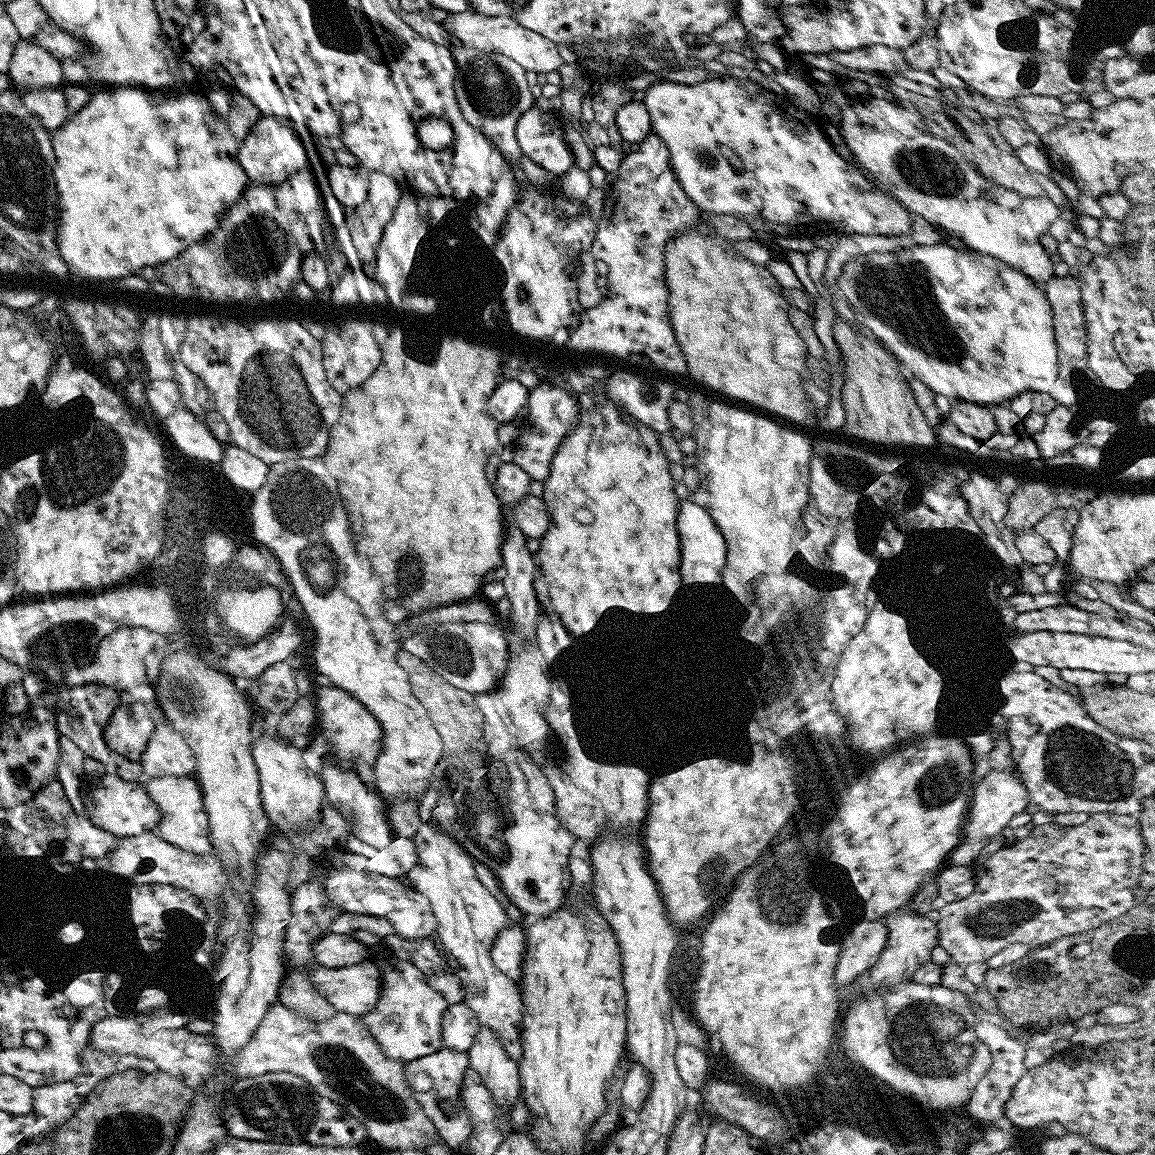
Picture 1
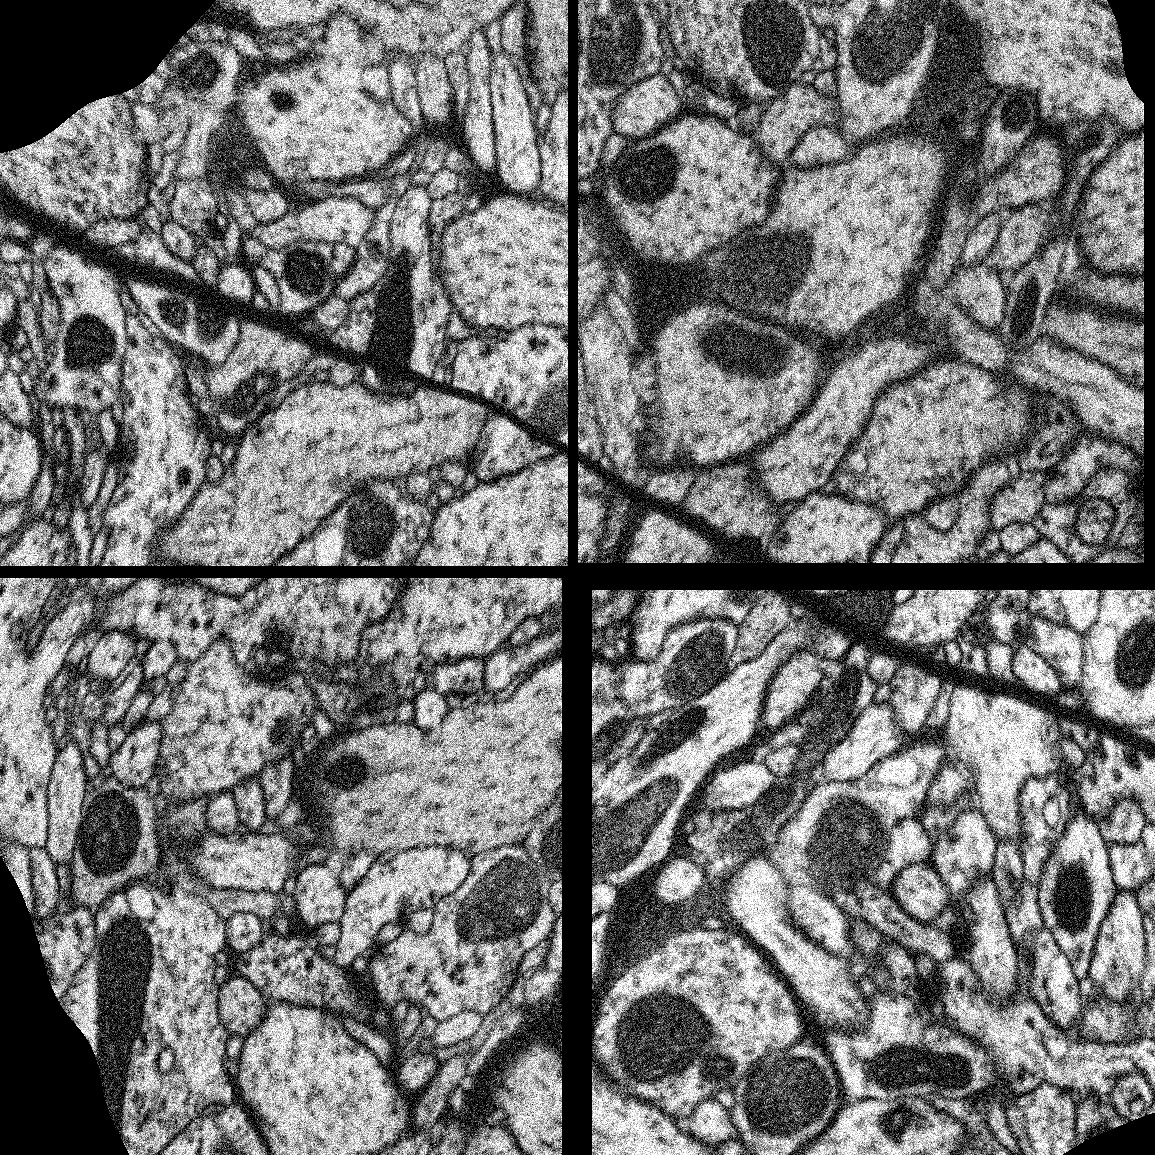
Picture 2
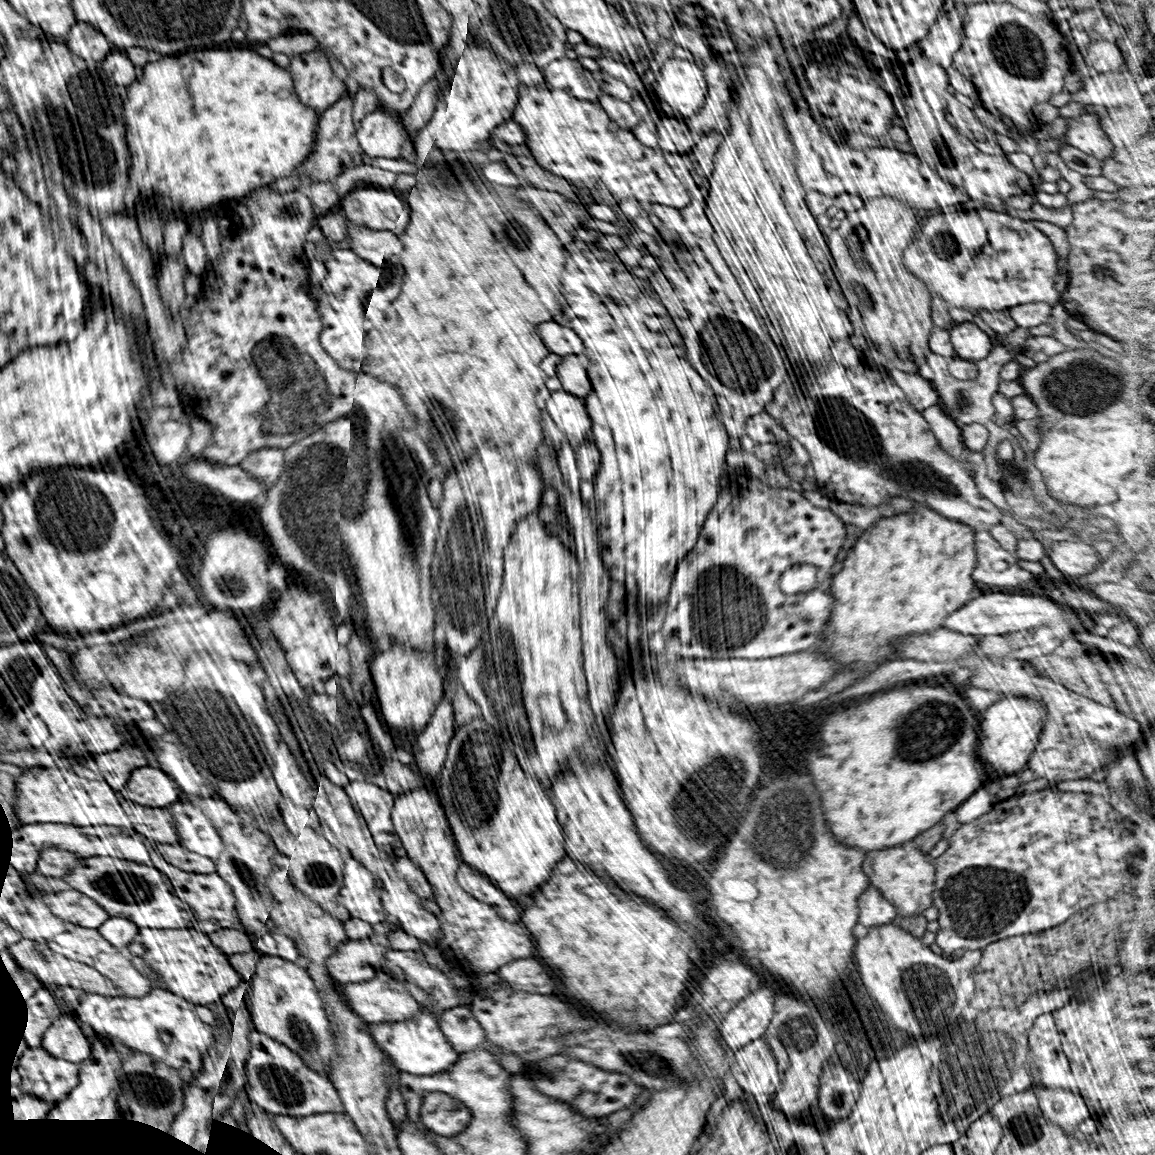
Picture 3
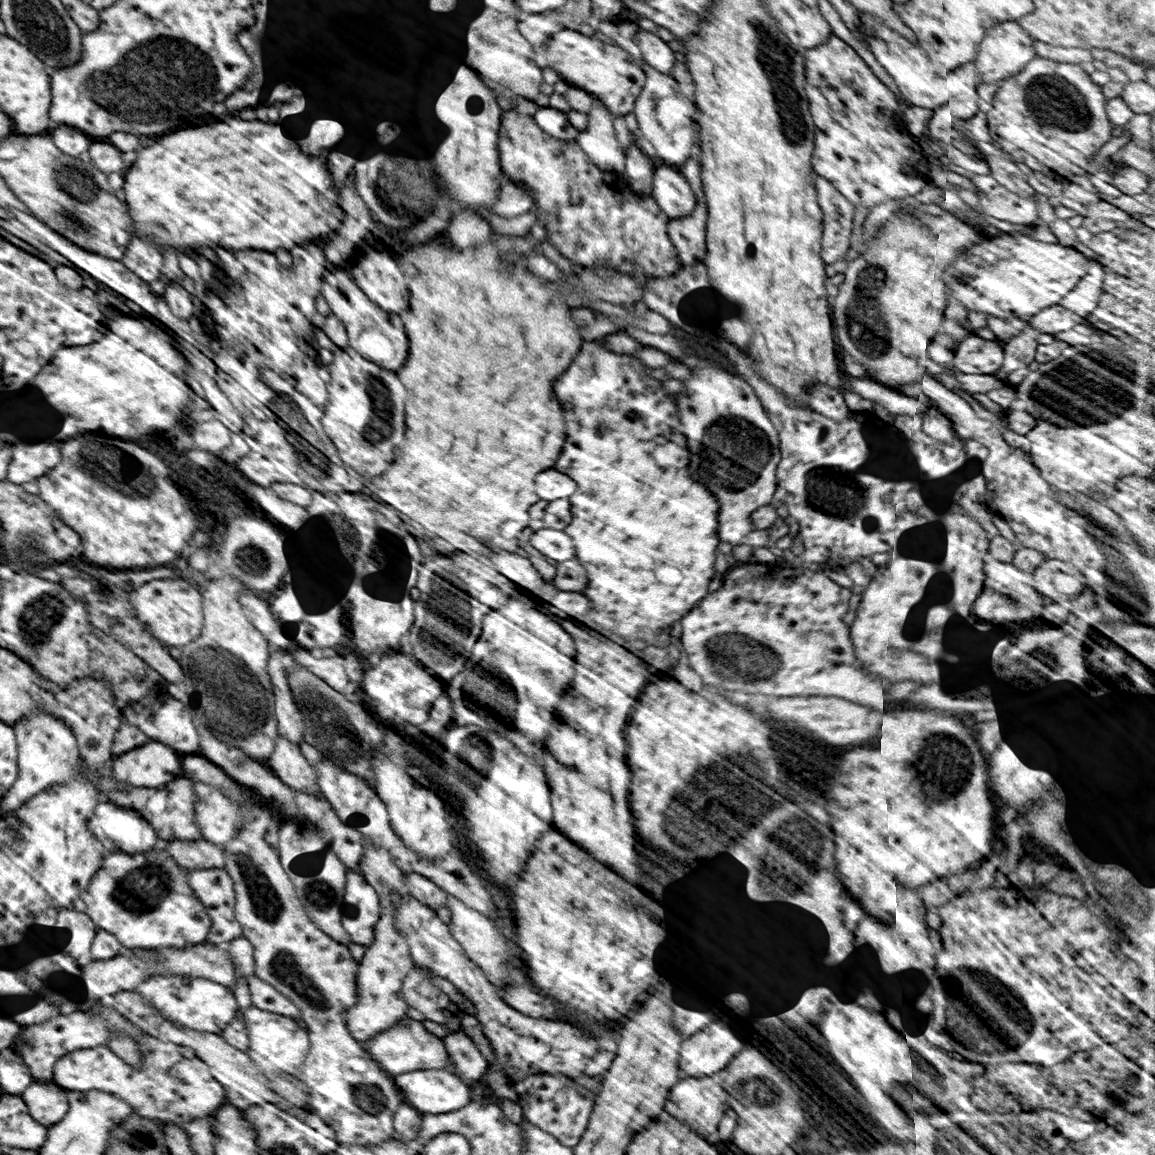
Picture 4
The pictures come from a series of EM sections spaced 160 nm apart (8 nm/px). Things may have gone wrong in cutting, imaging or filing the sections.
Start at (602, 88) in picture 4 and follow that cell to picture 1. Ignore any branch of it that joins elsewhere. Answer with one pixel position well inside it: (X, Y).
(499, 35)

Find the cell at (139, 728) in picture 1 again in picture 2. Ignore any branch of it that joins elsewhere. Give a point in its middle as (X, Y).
(920, 892)

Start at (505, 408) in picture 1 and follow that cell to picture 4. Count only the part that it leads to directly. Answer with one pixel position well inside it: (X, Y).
(554, 486)

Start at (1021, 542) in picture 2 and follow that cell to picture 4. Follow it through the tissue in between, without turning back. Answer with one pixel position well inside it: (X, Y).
(468, 1061)

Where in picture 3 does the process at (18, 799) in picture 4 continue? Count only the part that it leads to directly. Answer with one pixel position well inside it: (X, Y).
(48, 795)

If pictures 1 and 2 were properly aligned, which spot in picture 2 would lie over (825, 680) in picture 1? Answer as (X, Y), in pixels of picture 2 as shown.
(602, 334)

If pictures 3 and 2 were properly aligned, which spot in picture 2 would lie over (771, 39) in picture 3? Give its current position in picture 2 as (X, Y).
(46, 584)

